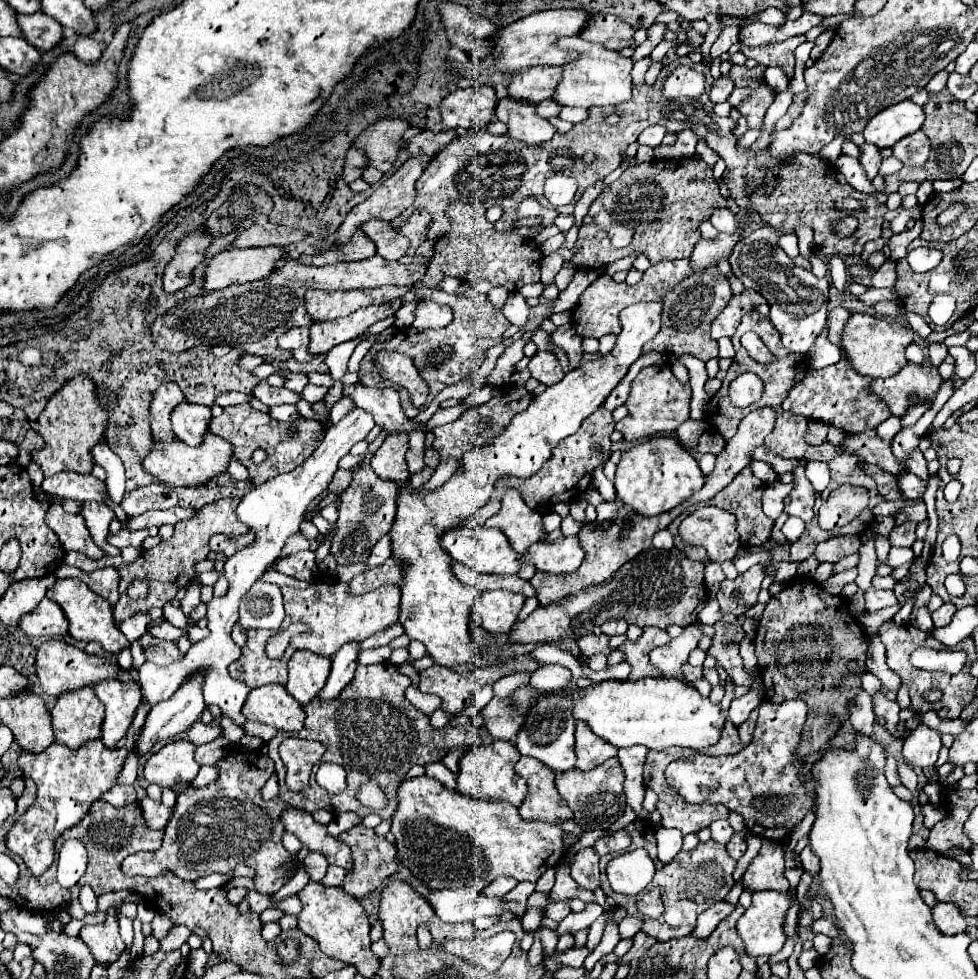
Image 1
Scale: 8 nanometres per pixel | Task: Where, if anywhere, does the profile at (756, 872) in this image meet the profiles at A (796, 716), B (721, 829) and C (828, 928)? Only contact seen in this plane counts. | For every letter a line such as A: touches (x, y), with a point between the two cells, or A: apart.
A: touches (772, 840)
B: apart
C: apart

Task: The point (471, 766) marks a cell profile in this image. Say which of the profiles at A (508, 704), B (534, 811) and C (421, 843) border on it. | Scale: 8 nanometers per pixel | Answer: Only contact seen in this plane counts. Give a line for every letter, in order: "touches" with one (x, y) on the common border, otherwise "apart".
A: touches (505, 740)
B: touches (523, 778)
C: touches (486, 799)

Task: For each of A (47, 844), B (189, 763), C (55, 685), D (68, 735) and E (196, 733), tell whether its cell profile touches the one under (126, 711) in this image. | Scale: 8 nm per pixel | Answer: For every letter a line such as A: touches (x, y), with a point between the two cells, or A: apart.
A: touches (106, 746)
B: apart
C: touches (107, 679)
D: touches (104, 709)
E: apart

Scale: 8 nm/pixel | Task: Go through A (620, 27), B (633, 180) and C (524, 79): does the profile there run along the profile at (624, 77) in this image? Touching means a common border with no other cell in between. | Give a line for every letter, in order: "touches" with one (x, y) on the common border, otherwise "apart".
A: touches (598, 43)
B: apart
C: touches (559, 82)

